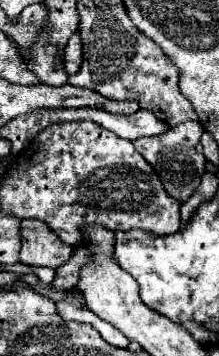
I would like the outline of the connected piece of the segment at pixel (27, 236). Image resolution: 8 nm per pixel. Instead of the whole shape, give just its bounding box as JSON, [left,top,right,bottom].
[20,220,74,268]

